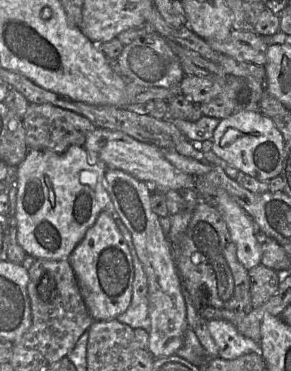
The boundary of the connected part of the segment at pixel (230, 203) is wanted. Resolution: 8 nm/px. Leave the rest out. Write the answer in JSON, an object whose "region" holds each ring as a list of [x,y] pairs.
{"region":[[[226,192],[218,193],[210,201],[227,224],[239,262],[247,270],[260,265],[262,249],[258,240],[259,230],[253,219]]]}

